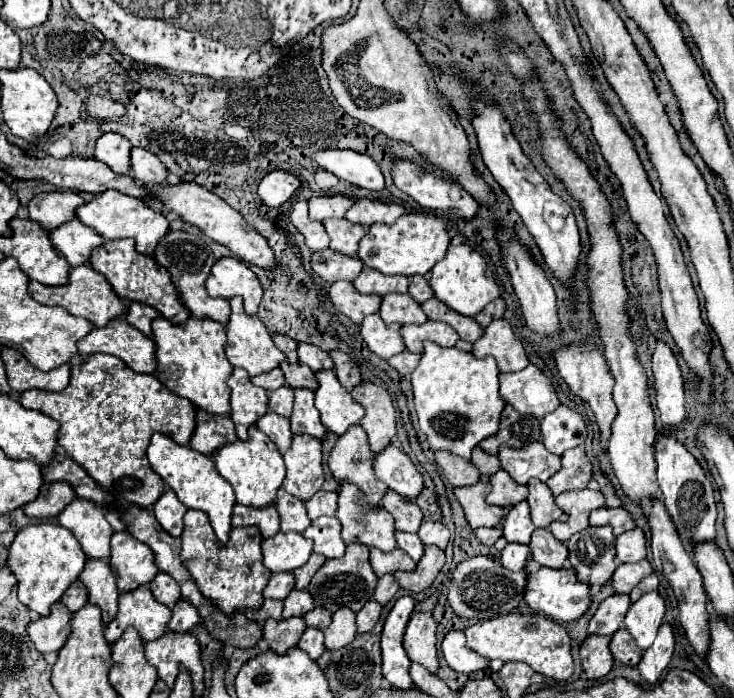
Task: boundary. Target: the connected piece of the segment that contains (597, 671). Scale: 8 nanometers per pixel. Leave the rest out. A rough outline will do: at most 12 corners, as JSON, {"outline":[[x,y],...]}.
{"outline":[[589,635],[581,649],[587,679],[601,679],[613,667],[609,639]]}

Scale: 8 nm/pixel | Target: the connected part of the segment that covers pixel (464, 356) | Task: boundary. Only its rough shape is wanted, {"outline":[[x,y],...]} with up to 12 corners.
{"outline":[[427,341],[411,375],[433,451],[499,429],[493,357]]}

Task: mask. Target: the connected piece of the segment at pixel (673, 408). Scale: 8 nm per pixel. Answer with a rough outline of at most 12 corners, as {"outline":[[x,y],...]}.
{"outline":[[663,341],[653,353],[657,409],[665,427],[685,419],[681,369]]}

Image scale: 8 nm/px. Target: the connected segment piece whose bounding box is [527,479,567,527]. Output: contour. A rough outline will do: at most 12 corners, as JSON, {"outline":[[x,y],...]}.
{"outline":[[531,479],[527,503],[535,527],[567,521],[555,505],[551,489]]}

